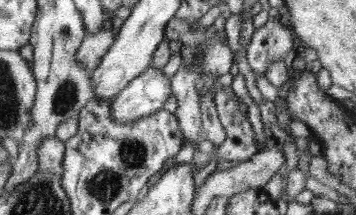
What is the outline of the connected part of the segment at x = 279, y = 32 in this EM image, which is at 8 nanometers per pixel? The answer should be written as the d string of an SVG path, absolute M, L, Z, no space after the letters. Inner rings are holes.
M270 17L262 28L252 34L247 48L247 61L255 73L266 75L270 64L288 56L294 44L289 29L284 26L282 17Z

